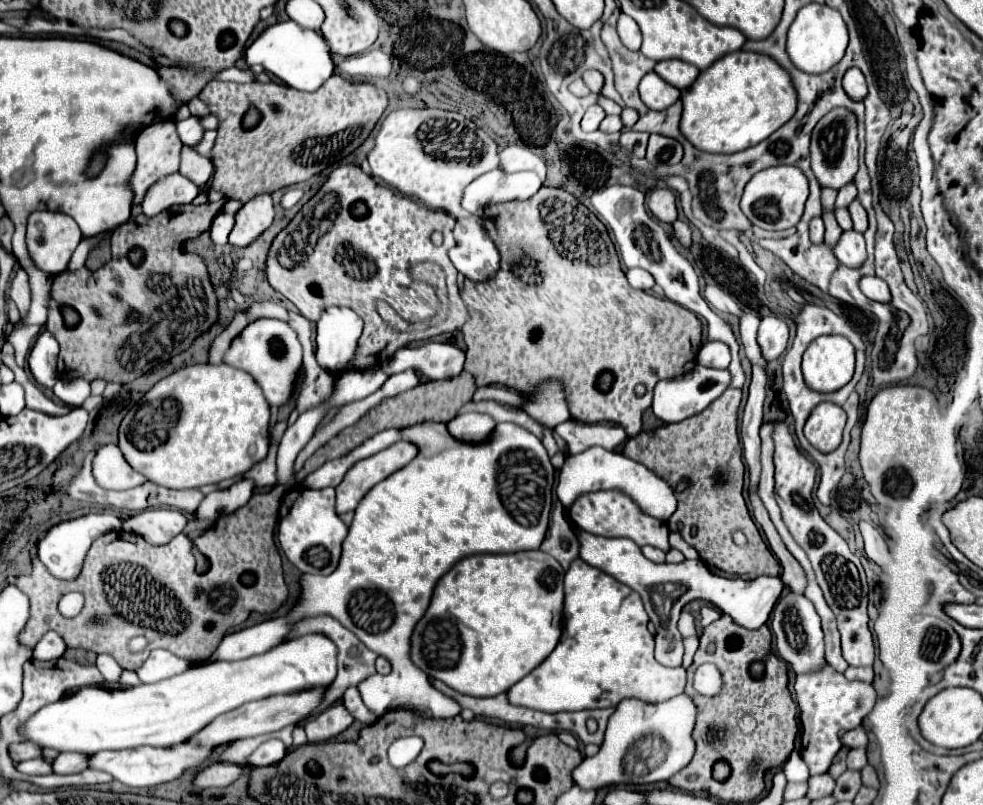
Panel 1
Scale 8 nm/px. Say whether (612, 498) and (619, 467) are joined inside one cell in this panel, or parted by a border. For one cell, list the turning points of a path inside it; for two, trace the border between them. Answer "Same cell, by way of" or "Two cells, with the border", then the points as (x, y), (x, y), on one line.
Two cells, with the border (568, 510), (577, 500), (577, 497), (580, 497), (582, 494), (617, 488), (623, 491), (623, 493), (629, 494), (645, 513), (667, 523)

